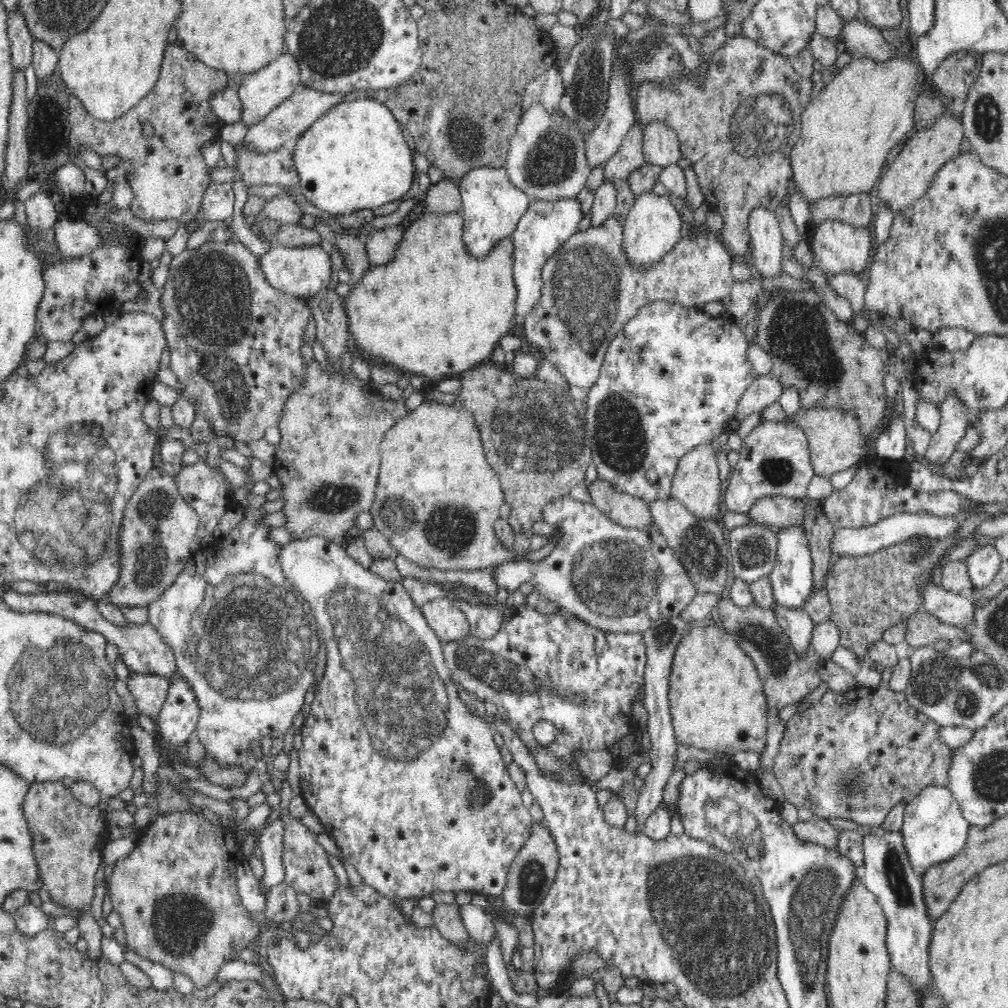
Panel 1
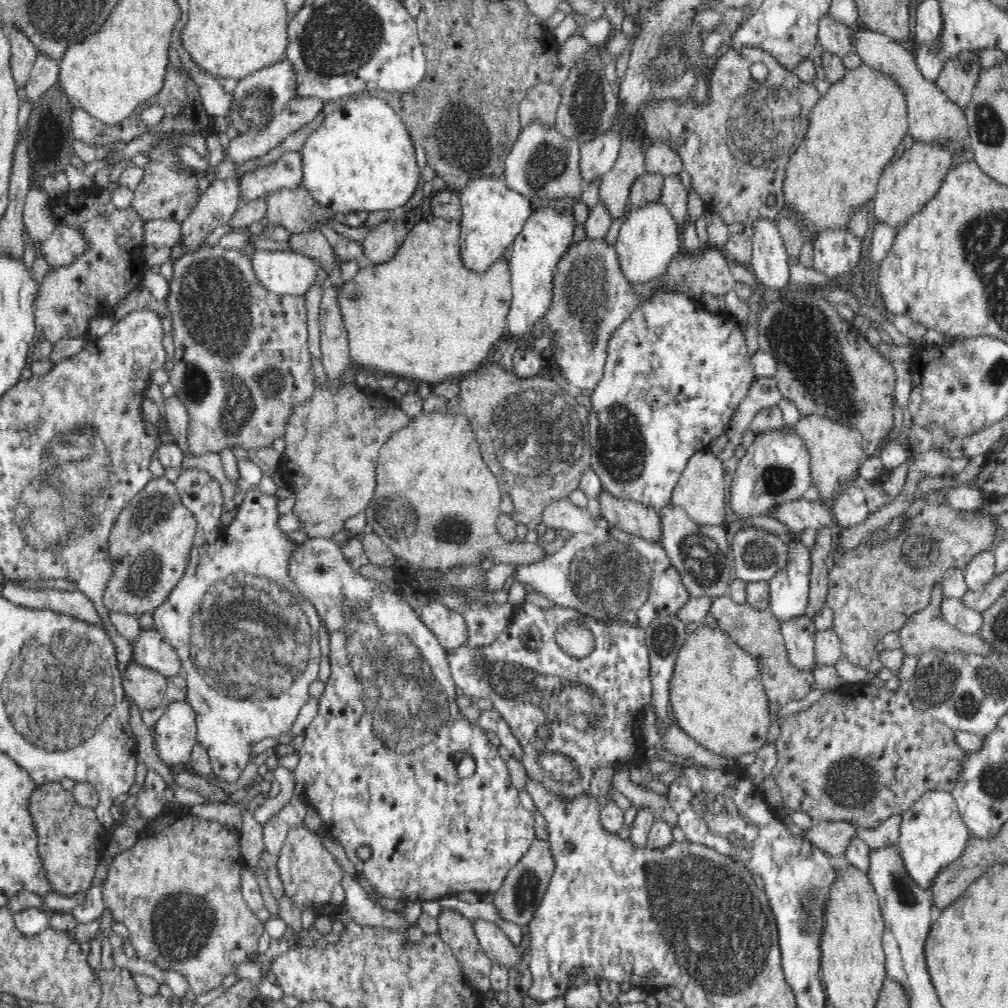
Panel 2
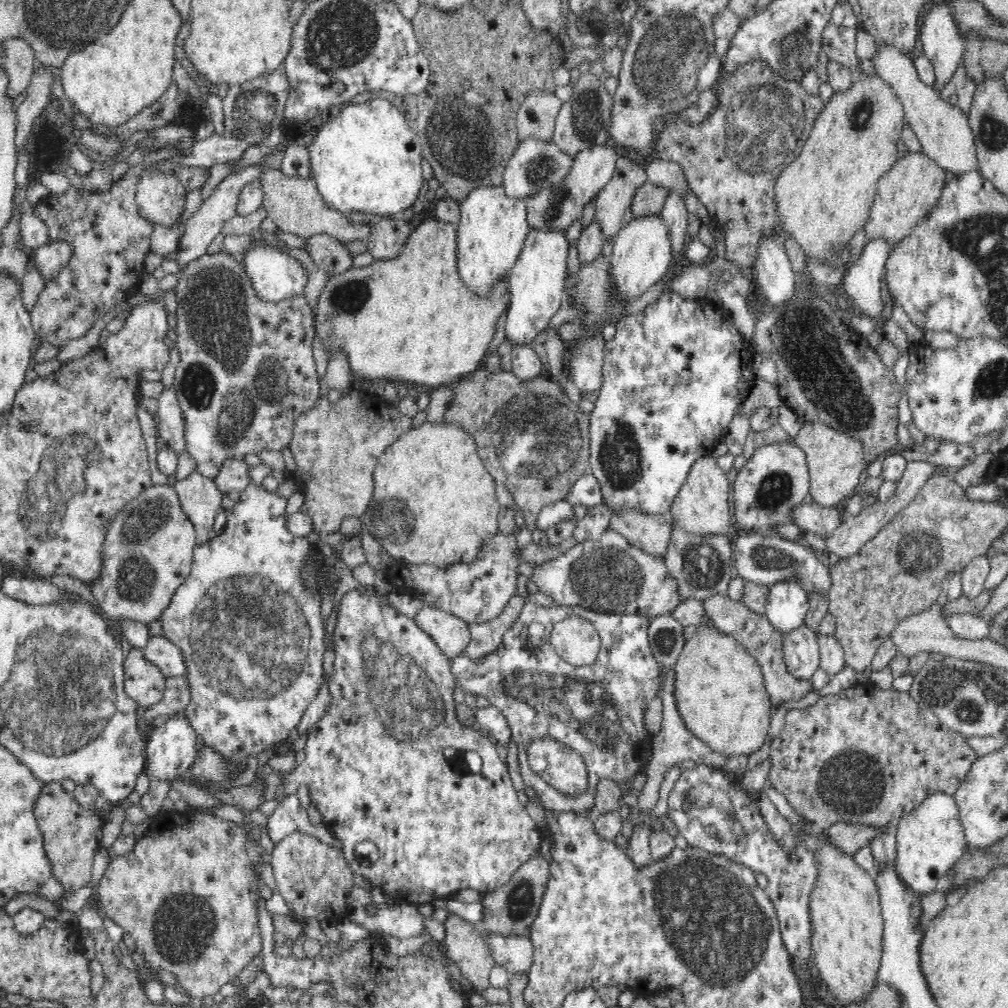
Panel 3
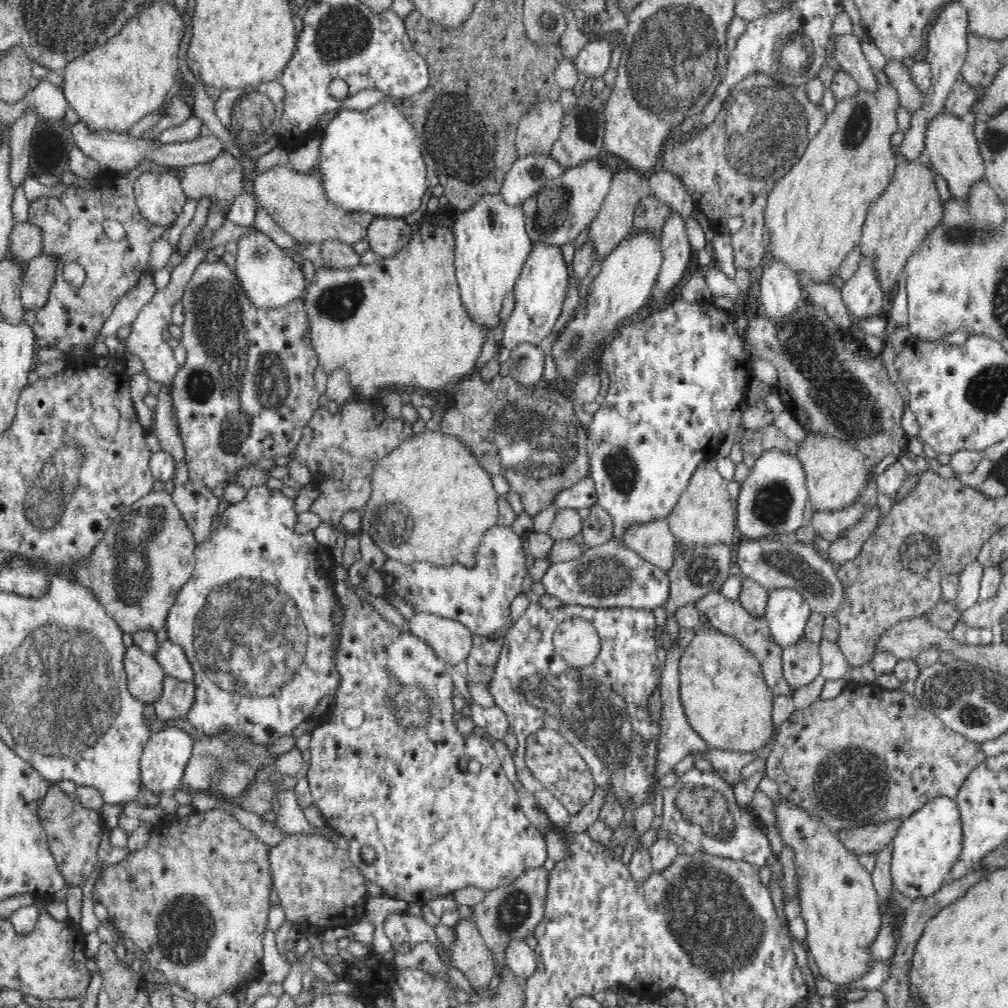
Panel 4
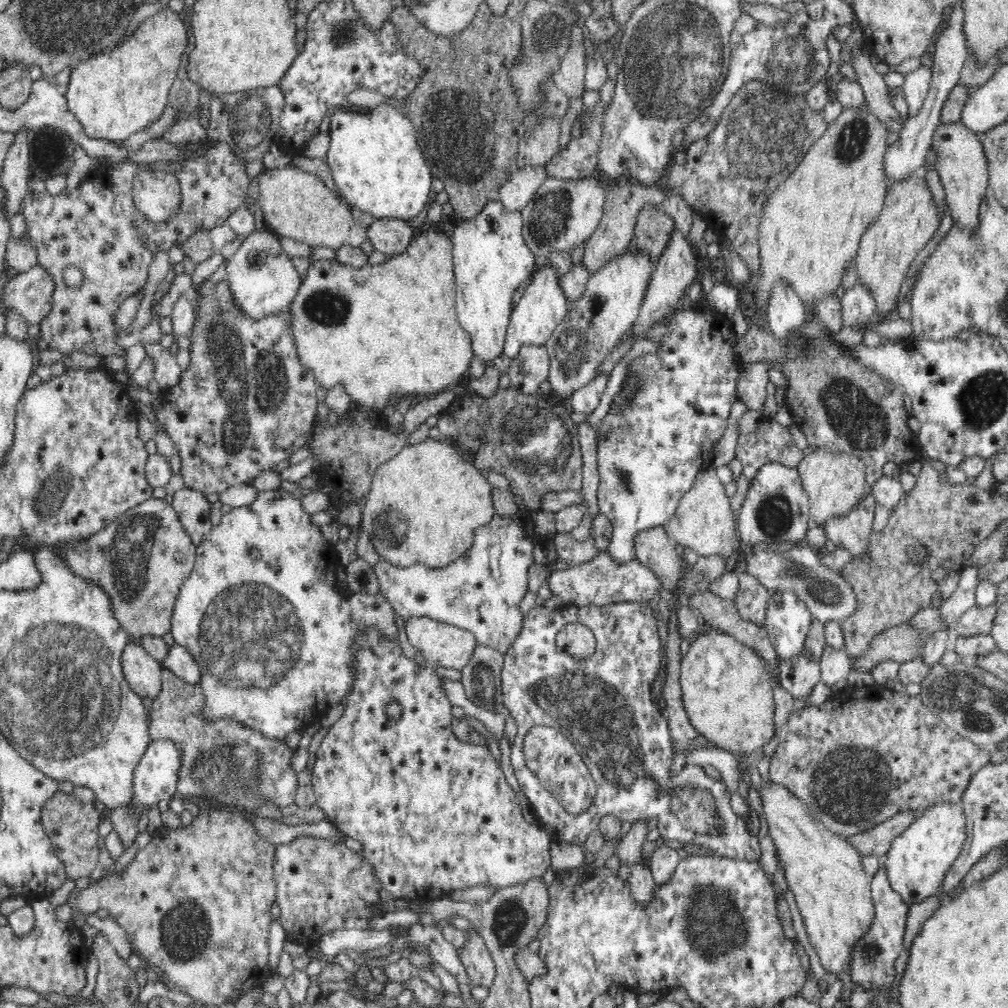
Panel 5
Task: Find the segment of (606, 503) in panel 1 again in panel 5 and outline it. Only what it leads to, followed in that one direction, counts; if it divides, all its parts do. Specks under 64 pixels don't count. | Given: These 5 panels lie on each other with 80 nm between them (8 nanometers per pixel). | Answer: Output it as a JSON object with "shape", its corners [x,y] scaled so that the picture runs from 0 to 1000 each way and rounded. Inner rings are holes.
{"shape":[[[659,521],[633,528],[629,539],[632,556],[652,569],[661,590],[669,588],[676,577],[679,558],[676,545],[665,537]]]}

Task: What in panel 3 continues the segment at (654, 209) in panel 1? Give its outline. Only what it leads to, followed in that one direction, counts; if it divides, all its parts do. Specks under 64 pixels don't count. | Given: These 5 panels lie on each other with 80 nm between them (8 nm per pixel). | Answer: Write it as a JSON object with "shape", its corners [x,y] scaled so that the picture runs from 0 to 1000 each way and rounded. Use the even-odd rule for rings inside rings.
{"shape":[[[653,212],[628,215],[615,226],[608,240],[605,270],[608,271],[609,282],[612,283],[616,294],[620,294],[621,298],[629,300],[647,282],[659,277],[664,270],[668,257],[668,245],[663,222],[660,222],[660,218]]]}

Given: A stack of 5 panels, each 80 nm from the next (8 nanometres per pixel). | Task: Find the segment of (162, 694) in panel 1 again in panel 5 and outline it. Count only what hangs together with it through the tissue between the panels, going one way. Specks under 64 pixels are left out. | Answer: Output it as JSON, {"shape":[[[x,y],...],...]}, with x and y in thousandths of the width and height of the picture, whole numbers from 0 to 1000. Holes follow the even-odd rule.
{"shape":[[[127,637],[123,642],[120,663],[135,689],[142,693],[153,693],[159,688],[163,663],[137,637]]]}

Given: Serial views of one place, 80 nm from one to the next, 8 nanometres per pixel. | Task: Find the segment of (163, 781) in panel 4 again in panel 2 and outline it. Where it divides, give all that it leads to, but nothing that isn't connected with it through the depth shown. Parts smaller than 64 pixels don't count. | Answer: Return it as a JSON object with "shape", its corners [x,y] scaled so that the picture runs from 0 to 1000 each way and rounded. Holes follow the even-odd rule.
{"shape":[[[188,695],[172,696],[151,722],[152,738],[163,760],[188,762],[188,748],[194,738],[194,706]]]}

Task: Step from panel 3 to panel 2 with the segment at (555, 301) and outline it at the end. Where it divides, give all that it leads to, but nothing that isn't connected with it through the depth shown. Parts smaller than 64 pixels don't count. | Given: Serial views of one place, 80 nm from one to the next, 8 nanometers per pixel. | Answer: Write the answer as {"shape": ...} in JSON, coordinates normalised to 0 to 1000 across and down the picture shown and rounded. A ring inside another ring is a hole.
{"shape":[[[546,208],[530,210],[528,214],[523,215],[518,230],[507,239],[504,261],[509,297],[502,318],[503,334],[521,337],[527,322],[542,311],[547,299],[547,272],[565,242],[570,224],[567,212],[556,214]]]}

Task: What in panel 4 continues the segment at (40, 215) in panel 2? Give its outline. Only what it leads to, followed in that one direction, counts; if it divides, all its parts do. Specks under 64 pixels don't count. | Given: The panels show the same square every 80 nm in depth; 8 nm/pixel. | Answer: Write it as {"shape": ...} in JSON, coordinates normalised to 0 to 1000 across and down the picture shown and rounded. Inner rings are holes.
{"shape":[[[29,218],[15,221],[11,230],[8,255],[15,256],[26,264],[43,247],[42,237],[40,225]]]}

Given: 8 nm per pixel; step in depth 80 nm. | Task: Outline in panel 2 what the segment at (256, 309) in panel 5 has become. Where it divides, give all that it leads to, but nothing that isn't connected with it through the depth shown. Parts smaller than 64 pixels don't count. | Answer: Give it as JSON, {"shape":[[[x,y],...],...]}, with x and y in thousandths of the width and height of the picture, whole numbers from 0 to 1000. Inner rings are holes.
{"shape":[[[255,248],[250,254],[251,267],[254,270],[255,277],[270,291],[291,294],[295,298],[301,296],[301,293],[311,282],[326,283],[322,265],[315,255],[310,255],[294,248]]]}

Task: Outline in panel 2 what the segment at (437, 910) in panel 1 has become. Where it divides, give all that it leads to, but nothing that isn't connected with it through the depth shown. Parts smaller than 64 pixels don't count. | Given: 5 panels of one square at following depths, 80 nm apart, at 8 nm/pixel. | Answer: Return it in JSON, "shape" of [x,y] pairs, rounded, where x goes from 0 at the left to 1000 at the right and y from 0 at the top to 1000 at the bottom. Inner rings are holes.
{"shape":[[[438,901],[434,914],[438,932],[449,941],[465,971],[478,984],[487,984],[488,952],[477,940],[468,915],[448,901]]]}

